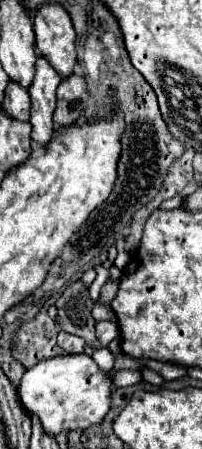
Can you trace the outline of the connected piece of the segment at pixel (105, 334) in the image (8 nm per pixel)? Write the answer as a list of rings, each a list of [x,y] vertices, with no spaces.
[[[97,321],[95,329],[97,329],[97,339],[99,339],[99,343],[103,347],[107,347],[109,341],[119,337],[119,327],[115,323],[111,323],[111,321]]]

